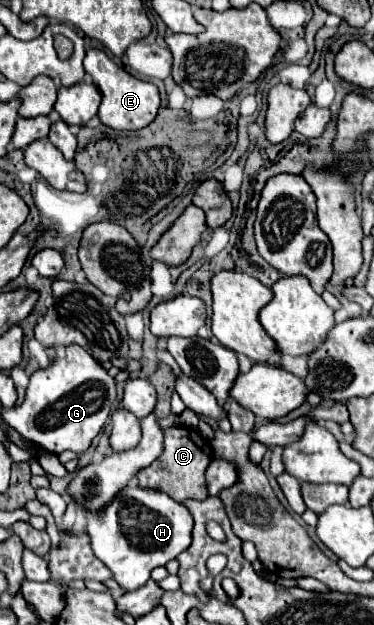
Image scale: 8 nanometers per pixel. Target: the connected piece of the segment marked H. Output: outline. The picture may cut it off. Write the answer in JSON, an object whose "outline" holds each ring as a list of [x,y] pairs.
{"outline":[[[129,486],[115,496],[115,500],[103,510],[103,516],[91,512],[85,516],[89,522],[87,528],[93,554],[111,570],[113,580],[125,592],[141,588],[149,580],[153,568],[165,566],[191,544],[193,518],[189,510],[161,492],[143,490],[139,486]]]}

